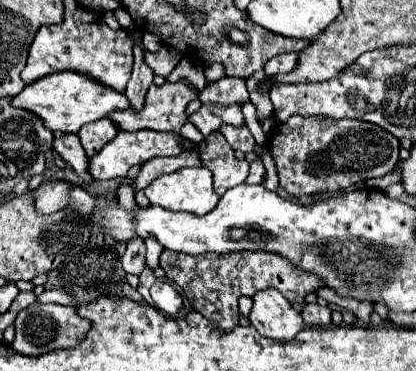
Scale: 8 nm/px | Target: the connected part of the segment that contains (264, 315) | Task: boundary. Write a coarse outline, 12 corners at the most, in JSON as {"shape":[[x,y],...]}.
{"shape":[[279,290],[253,296],[251,324],[287,342],[303,330],[301,314]]}

